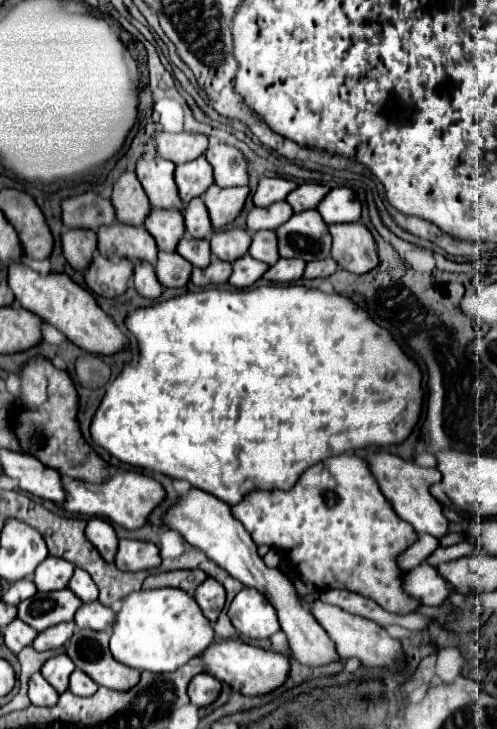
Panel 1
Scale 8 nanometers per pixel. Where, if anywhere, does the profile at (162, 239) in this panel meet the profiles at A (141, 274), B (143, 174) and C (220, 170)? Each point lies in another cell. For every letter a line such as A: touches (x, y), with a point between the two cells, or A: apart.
A: apart
B: touches (168, 208)
C: apart

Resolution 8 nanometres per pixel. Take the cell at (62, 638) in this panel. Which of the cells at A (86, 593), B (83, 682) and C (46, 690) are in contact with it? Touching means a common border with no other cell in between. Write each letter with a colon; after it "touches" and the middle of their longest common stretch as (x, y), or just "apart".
A: apart
B: apart
C: apart

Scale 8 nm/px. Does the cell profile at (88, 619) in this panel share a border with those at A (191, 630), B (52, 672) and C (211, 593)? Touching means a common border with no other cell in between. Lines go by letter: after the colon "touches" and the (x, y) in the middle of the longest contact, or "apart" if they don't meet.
A: touches (113, 623)
B: apart
C: apart

